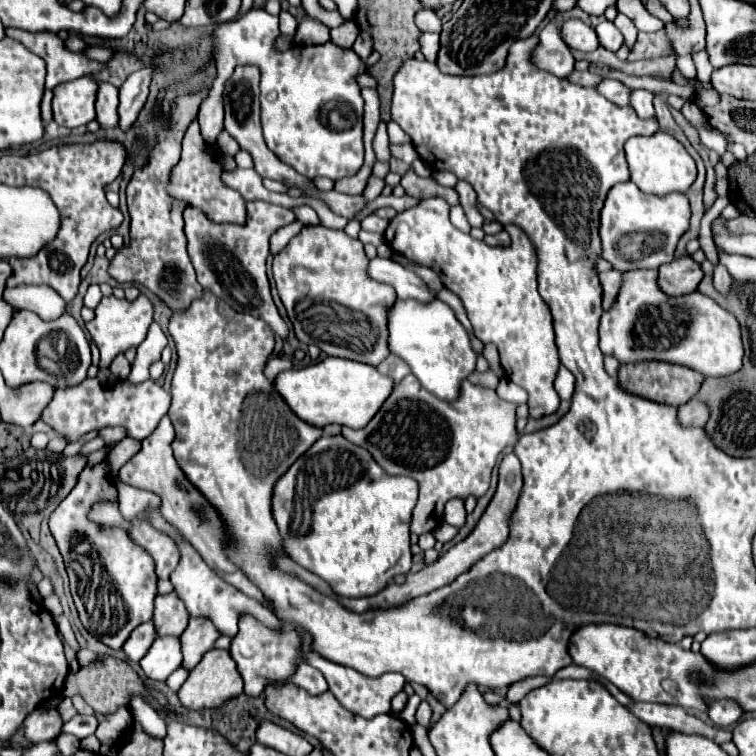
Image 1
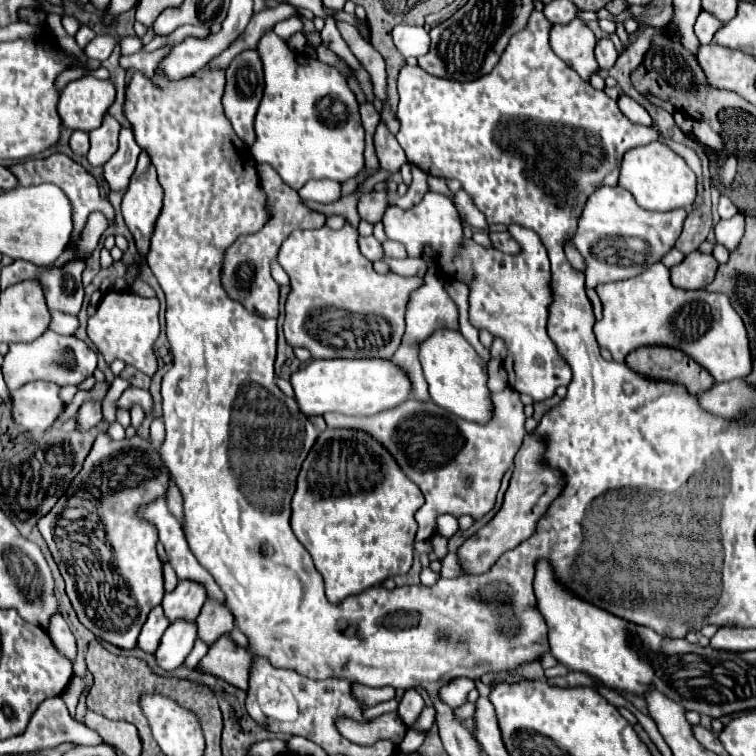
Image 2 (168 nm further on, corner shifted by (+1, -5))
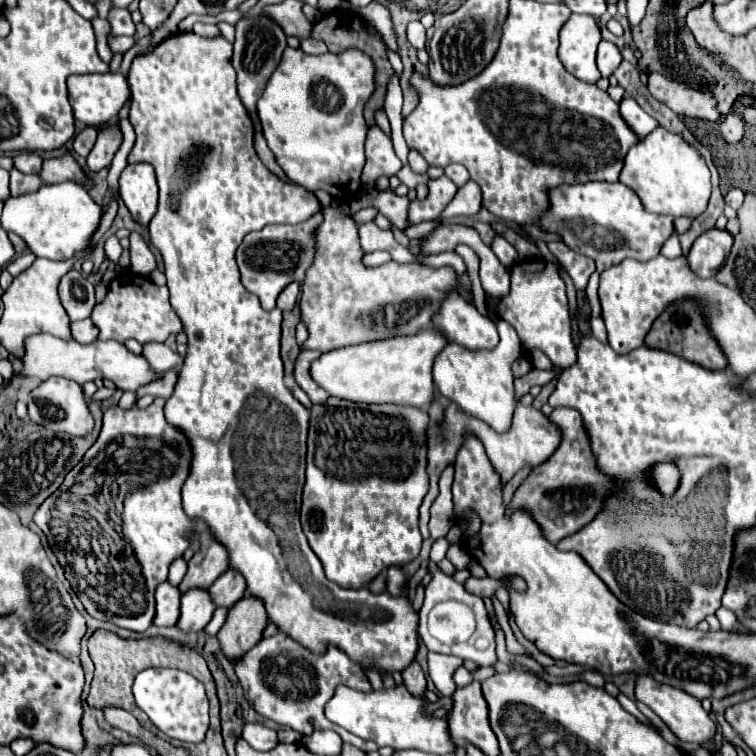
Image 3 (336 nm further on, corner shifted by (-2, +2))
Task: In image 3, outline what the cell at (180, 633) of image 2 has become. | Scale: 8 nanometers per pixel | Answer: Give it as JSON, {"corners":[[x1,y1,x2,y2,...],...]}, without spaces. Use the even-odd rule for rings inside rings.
{"corners":[[190,588,188,592,182,594,182,608,180,608,178,626,184,632,198,632,210,622,214,610,216,610,216,604,210,596,210,590]]}

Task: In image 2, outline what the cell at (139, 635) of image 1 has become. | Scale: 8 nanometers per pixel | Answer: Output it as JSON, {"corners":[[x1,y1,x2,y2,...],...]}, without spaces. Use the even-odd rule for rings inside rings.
{"corners":[[155,607,155,609,149,613,149,617,147,617,147,621,145,621,145,625,143,625,141,633,139,633,137,647,139,647,141,651,145,651,145,653,155,653,155,649,157,649,157,645,159,645,159,639,161,639,163,631,165,631,167,627,169,627,169,621,165,619,163,609,161,609,161,607]]}

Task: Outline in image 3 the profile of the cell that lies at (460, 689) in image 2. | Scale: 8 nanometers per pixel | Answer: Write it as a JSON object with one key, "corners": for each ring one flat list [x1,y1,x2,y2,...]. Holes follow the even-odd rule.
{"corners":[[428,652,428,676,432,678,432,682,436,684,436,688,442,696,450,696,456,690,452,674,460,664,462,664,462,660,456,656]]}

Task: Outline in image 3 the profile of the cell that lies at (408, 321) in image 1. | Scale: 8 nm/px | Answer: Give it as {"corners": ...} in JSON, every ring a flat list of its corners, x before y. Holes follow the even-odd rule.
{"corners":[[497,319,495,323,500,340,494,350,470,352,468,348,450,342,434,360,434,384,442,396,458,404,468,416,484,420,496,432,508,432,516,408,511,366,520,358,520,338,506,321]]}

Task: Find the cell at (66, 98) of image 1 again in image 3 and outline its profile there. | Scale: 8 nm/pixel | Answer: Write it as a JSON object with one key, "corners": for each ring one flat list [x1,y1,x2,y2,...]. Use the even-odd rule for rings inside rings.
{"corners":[[120,72,70,76,68,92,76,120,86,126,114,122,130,98,130,86]]}

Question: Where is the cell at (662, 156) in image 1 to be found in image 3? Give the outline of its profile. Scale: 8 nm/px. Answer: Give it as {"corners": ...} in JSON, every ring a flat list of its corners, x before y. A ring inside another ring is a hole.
{"corners":[[656,128,644,140,630,148,624,168,620,172,620,182,632,188,644,210,652,214,668,214,668,216,688,216,698,218,704,214,710,200,710,170,704,162,704,156,682,140,682,136,672,134,664,128]]}

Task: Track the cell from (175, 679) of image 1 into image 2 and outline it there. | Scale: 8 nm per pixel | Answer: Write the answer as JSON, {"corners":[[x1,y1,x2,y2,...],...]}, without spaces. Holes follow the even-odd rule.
{"corners":[[197,641,197,643,195,643,195,647,191,649,191,653,187,655,187,659,185,659,185,663,183,663,183,665,185,665,187,669,197,667,197,665,199,665,199,661,203,659,203,655,207,653,207,649,209,649,209,647,205,647,203,643,199,643,199,641]]}

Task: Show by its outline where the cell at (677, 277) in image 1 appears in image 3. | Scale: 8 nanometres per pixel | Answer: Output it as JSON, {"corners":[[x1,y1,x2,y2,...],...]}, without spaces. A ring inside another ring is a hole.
{"corners":[[712,228,712,230,704,232,688,254,690,268,700,278,712,278,724,264,728,252,732,248,732,242,734,242,734,238,728,230]]}

